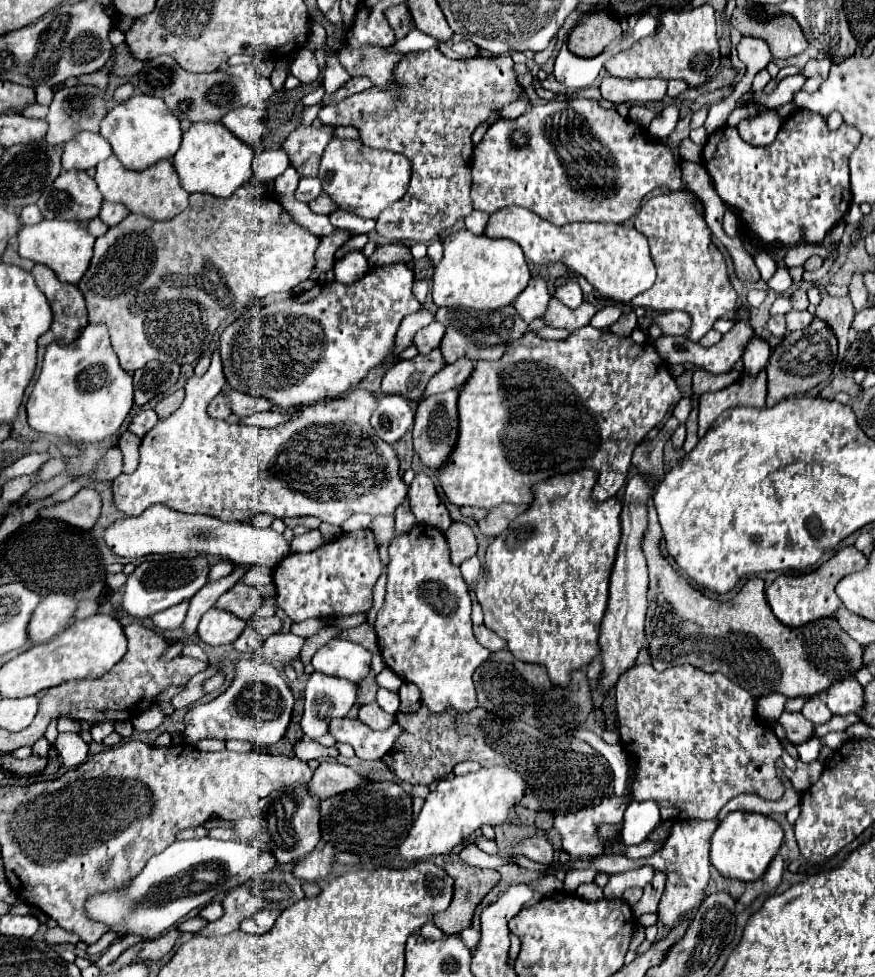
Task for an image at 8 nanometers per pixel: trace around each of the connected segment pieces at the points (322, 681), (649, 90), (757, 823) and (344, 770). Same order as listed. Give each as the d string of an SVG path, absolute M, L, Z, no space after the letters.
M314 673L306 685L306 707L302 715L302 731L308 739L316 739L326 733L326 725L334 717L344 717L356 699L356 683Z
M606 75L600 83L600 95L612 103L646 103L646 101L662 101L666 95L666 79L618 79Z
M732 811L720 823L714 835L710 837L710 863L726 877L738 881L756 881L760 879L774 855L782 845L782 827L768 815L748 813L748 811Z
M322 761L320 767L314 771L314 777L310 781L310 793L320 795L324 799L352 791L364 783L362 775L348 769L346 765L340 765L338 761Z

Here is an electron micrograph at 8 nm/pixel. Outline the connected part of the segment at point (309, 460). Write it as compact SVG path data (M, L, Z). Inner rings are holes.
M218 351L212 355L212 365L210 369L206 371L206 375L202 377L192 377L188 379L186 383L186 397L182 401L182 405L168 417L168 419L162 419L154 425L154 429L150 429L150 433L146 433L146 437L142 439L142 445L140 445L140 465L138 469L132 473L132 475L118 475L114 479L114 507L128 515L128 517L138 517L142 511L146 511L150 505L156 505L156 503L162 503L174 511L182 511L182 513L200 513L200 515L210 515L210 517L216 517L220 521L248 521L252 519L254 515L258 513L268 513L276 519L284 519L284 517L294 517L294 515L312 515L312 517L318 517L320 521L326 521L326 523L332 523L332 525L340 525L342 521L346 521L352 513L366 513L366 515L394 515L396 507L406 499L406 493L408 493L408 487L402 479L402 473L400 473L400 461L398 461L398 455L396 451L392 449L392 445L388 445L386 441L382 441L378 437L378 433L374 431L374 427L370 425L370 415L372 411L378 407L378 397L364 389L364 387L358 387L354 391L350 391L346 397L338 397L334 401L322 401L322 403L316 403L316 405L308 405L308 407L296 407L292 411L292 419L280 427L274 427L274 429L260 429L260 427L250 427L246 423L238 423L238 425L230 425L226 421L218 421L218 419L212 419L208 417L206 413L206 407L208 403L212 401L212 395L218 395L220 389L223 389L226 384L226 378L222 373L222 363L220 363L220 357L218 357Z

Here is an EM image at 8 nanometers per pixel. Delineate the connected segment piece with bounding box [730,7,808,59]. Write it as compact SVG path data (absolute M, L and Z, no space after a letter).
M736 7L730 17L730 25L742 35L760 37L768 41L774 59L788 59L800 55L808 47L800 25L794 21L794 17L784 13L776 15L770 21L756 21L744 9Z

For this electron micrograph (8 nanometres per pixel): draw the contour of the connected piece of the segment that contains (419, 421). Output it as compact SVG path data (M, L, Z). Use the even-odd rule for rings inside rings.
M458 389L446 391L446 393L438 393L438 395L432 395L432 397L424 397L418 403L418 409L416 409L414 451L418 453L420 461L424 465L428 465L430 469L434 469L434 471L438 471L440 465L446 461L446 457L450 455L450 449L454 447L454 441L458 437L456 401L458 401Z

